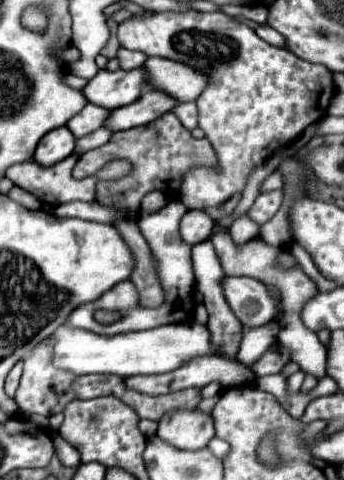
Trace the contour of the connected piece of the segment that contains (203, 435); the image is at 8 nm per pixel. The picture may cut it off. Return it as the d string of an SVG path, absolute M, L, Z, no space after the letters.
M173 412L159 422L157 436L179 450L203 450L215 436L211 416L195 412Z

